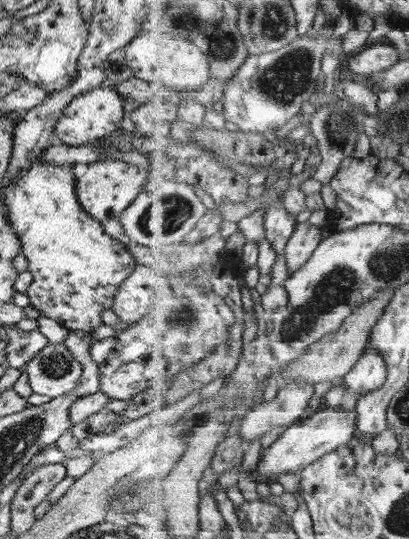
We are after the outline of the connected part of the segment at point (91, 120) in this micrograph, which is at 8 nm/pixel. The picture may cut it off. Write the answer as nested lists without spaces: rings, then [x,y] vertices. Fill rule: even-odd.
[[[106,82],[73,96],[70,102],[60,111],[60,118],[53,124],[52,142],[63,145],[79,146],[106,137],[120,128],[122,97],[112,90]]]

